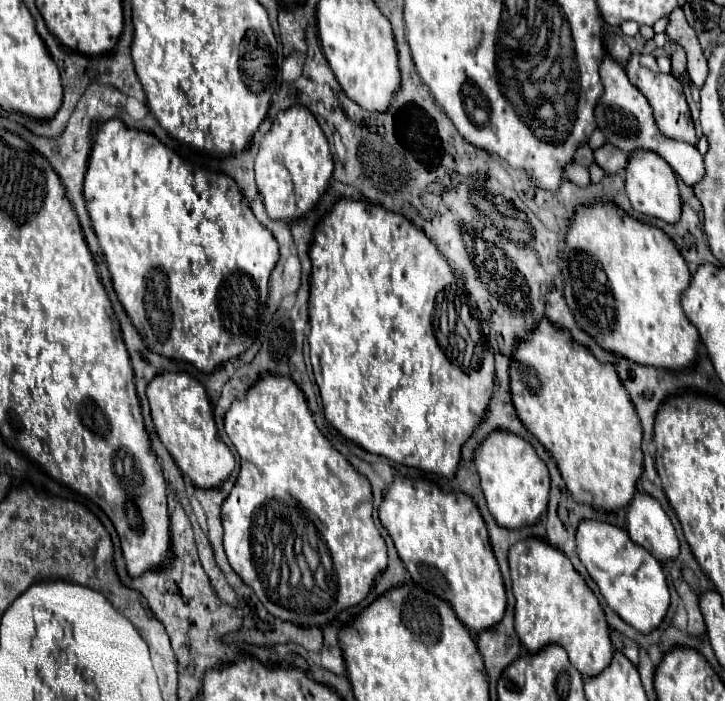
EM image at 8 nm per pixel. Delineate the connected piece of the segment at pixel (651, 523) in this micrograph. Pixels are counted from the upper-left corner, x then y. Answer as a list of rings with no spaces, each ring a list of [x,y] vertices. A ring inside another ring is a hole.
[[[637,491],[627,505],[627,531],[637,545],[659,561],[669,561],[679,553],[679,541],[671,519],[661,509],[659,501],[645,491]]]

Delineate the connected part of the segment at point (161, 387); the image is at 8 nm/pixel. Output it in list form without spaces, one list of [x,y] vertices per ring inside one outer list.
[[[161,373],[153,377],[147,389],[147,399],[151,405],[151,417],[157,437],[161,439],[181,473],[189,477],[195,487],[219,487],[235,469],[235,457],[217,433],[211,401],[205,393],[205,387],[189,373]]]

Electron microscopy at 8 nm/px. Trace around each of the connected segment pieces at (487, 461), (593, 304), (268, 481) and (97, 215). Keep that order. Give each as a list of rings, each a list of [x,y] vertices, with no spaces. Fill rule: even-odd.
[[[493,431],[481,441],[475,451],[475,467],[481,479],[489,511],[495,521],[507,529],[533,525],[547,509],[549,501],[549,471],[535,449],[509,431]]]
[[[595,201],[591,205],[579,205],[573,213],[573,219],[569,221],[569,229],[567,229],[567,235],[565,235],[565,243],[563,243],[563,253],[561,253],[561,259],[563,259],[563,281],[565,281],[565,301],[569,305],[569,309],[573,311],[575,315],[575,321],[581,329],[585,329],[585,333],[589,333],[599,345],[601,349],[609,349],[611,353],[617,353],[621,357],[629,357],[631,361],[637,361],[639,365],[649,365],[649,367],[657,367],[657,369],[671,369],[671,371],[677,371],[677,369],[685,369],[689,365],[695,363],[695,357],[697,357],[697,343],[699,343],[699,333],[697,329],[689,323],[689,319],[685,317],[683,309],[681,309],[681,293],[689,287],[689,281],[691,281],[691,273],[687,269],[687,263],[683,259],[683,255],[679,253],[679,249],[675,247],[673,239],[663,233],[661,229],[653,227],[653,225],[645,225],[633,217],[629,217],[619,205],[615,203],[603,203],[603,201]]]
[[[263,375],[259,377],[259,381],[255,385],[251,385],[241,401],[233,401],[229,411],[225,413],[225,433],[229,435],[231,443],[235,445],[239,457],[241,457],[241,471],[239,477],[235,481],[235,487],[231,489],[229,497],[223,501],[221,505],[221,521],[223,521],[223,531],[225,531],[225,553],[227,559],[231,563],[231,567],[235,569],[235,573],[255,591],[255,595],[259,597],[259,601],[265,605],[265,609],[283,619],[283,621],[291,621],[295,625],[301,627],[313,627],[313,625],[323,625],[323,623],[331,623],[343,609],[359,605],[367,595],[369,589],[375,581],[375,577],[387,567],[387,547],[383,537],[379,535],[371,511],[371,485],[365,477],[361,477],[355,467],[329,443],[329,439],[317,429],[313,415],[307,407],[307,399],[303,395],[303,391],[293,383],[293,379],[283,377],[283,375]]]
[[[117,119],[97,123],[91,129],[91,155],[89,155],[85,181],[83,181],[83,195],[87,201],[87,209],[89,209],[89,217],[91,217],[95,235],[99,239],[101,251],[105,255],[105,263],[107,263],[109,273],[113,277],[117,297],[123,303],[129,319],[133,321],[133,325],[141,333],[145,345],[153,353],[159,353],[159,355],[165,355],[171,359],[189,361],[199,371],[211,373],[223,361],[245,353],[251,347],[251,343],[255,341],[257,331],[259,331],[259,323],[261,323],[261,315],[267,305],[267,283],[269,283],[269,275],[271,275],[271,271],[277,263],[277,257],[279,257],[279,249],[277,249],[279,245],[277,245],[277,241],[273,241],[273,235],[257,221],[257,217],[253,217],[249,203],[245,201],[241,189],[237,187],[237,183],[229,175],[207,173],[205,181],[199,177],[199,183],[197,183],[195,175],[197,173],[193,167],[189,167],[173,149],[165,147],[151,133],[129,129],[127,125],[123,125],[123,121],[117,121]]]

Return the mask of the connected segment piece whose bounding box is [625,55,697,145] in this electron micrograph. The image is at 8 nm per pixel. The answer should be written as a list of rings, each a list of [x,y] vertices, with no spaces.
[[[633,55],[625,69],[627,69],[629,81],[647,97],[661,135],[665,135],[669,139],[675,139],[675,141],[685,141],[685,143],[697,145],[695,127],[693,127],[691,113],[689,113],[689,107],[687,107],[687,101],[685,101],[683,85],[677,79],[673,79],[671,75],[663,75],[659,71],[657,61],[655,61],[653,55]]]

